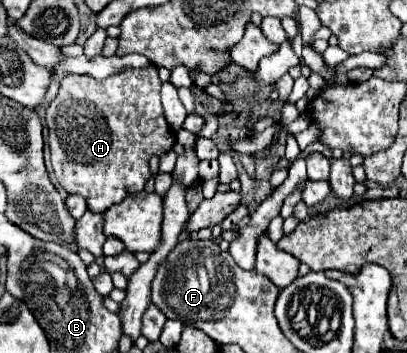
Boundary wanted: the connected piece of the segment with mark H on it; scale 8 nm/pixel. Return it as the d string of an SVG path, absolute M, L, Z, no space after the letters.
M147 67L143 71L123 71L107 79L95 79L91 75L65 75L59 81L59 93L45 111L51 163L59 185L67 193L83 195L91 211L103 213L111 205L123 201L123 197L143 191L145 181L151 177L149 159L153 155L161 157L173 151L177 139L163 115L159 93L161 79L155 67Z

